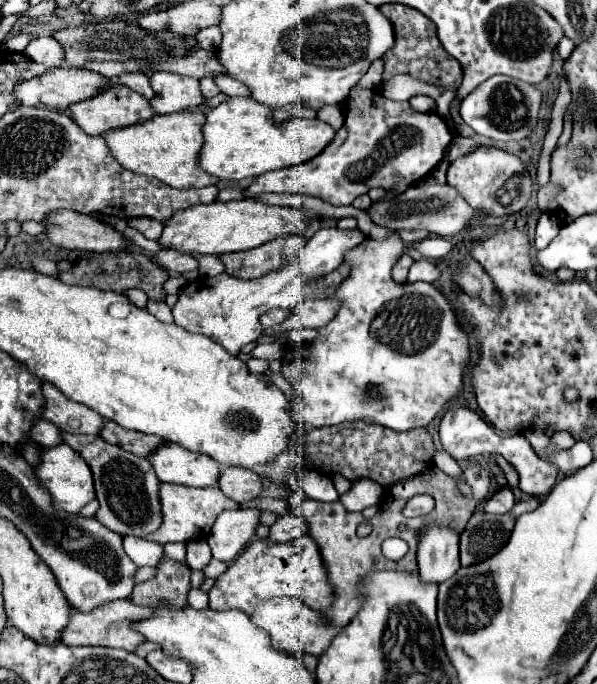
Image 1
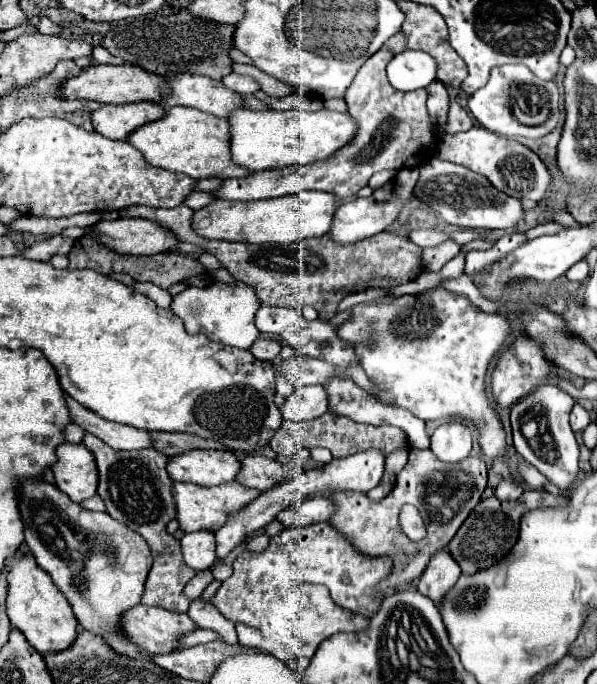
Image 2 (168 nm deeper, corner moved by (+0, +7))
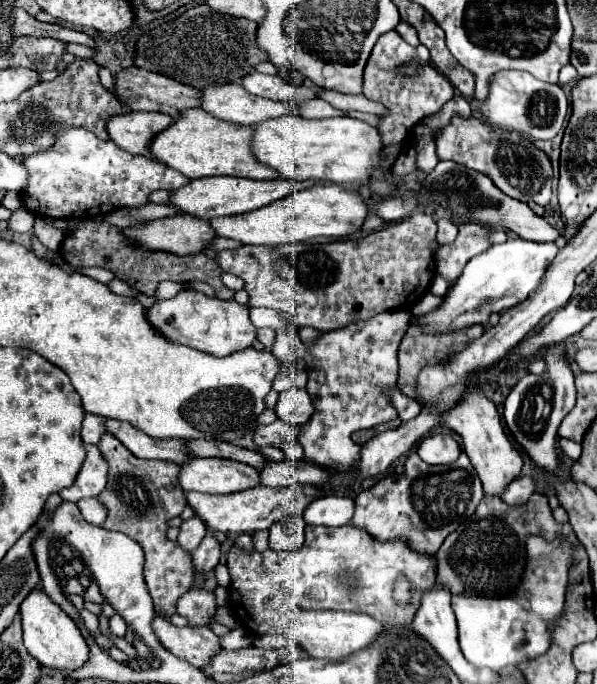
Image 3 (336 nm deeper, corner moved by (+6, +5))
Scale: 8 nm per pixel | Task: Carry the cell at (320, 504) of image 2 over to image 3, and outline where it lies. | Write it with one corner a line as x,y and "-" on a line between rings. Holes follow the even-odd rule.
326,493
324,497
314,499
306,511
304,521
310,525
328,525
328,527
342,527
350,521
354,509
352,509
352,497
338,497
334,493

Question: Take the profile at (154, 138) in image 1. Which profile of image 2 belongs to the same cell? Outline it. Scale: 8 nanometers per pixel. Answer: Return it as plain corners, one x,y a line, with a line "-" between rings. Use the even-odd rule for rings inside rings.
172,107
166,111
164,119
148,123
140,129
136,129
130,137
128,143
134,145
140,153
144,153
146,161
174,171
174,173
184,173
192,179
202,179
202,177
218,177
218,179
228,179
228,177
248,177
252,171
236,165
230,157
230,125
222,117
214,117
204,111
196,111
192,107

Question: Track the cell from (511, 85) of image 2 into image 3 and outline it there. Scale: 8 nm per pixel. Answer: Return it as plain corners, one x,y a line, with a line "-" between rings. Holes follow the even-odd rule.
498,71
490,81
488,97
480,103
482,117
498,129
518,131
528,139
552,139
560,131
566,113
568,113
568,99
560,85
550,85
544,81
534,79
530,73
524,71

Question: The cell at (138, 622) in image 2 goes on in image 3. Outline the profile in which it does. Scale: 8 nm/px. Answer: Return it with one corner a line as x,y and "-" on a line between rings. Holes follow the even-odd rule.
156,615
152,619
152,629
166,651
194,667
204,667
206,659
220,649
218,637
210,627
176,627
166,617

